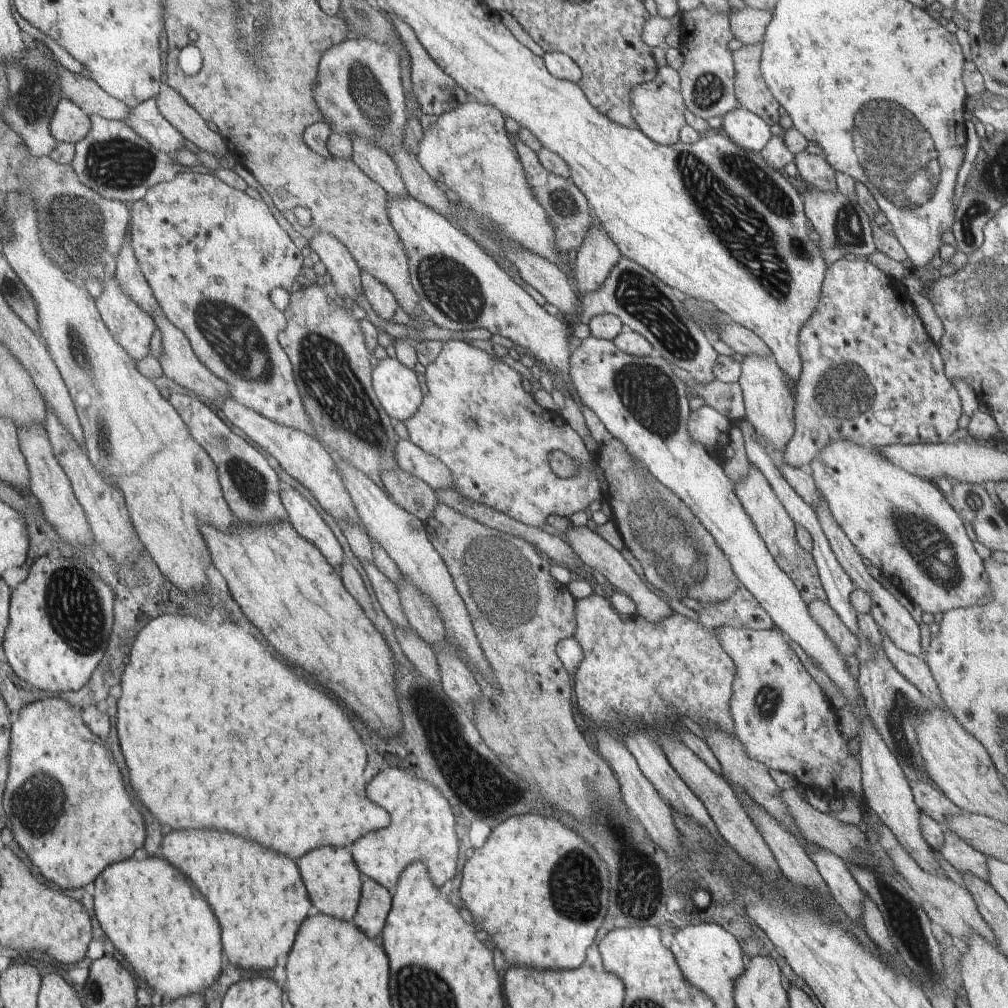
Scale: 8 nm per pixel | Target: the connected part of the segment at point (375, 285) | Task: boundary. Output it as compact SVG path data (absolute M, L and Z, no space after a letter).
M361 270L361 284L365 297L375 314L383 321L394 324L398 303L396 297L392 296L392 292L372 274L368 274L366 270Z

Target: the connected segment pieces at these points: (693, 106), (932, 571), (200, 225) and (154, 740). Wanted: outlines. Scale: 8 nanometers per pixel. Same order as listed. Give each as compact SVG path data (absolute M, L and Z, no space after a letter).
M698 5L694 10L681 12L681 18L677 21L681 31L679 49L684 56L682 68L678 72L681 72L686 108L705 121L724 116L740 105L737 88L734 88L737 71L734 68L734 35L730 32L730 16L731 13L724 12L714 14Z
M840 438L834 440L832 446L826 446L811 462L808 470L813 475L816 488L826 500L832 518L858 554L881 570L882 575L913 604L918 605L922 612L944 614L956 608L992 604L990 578L986 574L983 560L966 534L964 522L957 510L935 483L894 466L874 447Z
M187 168L177 176L174 176L174 179L150 187L142 200L131 203L133 219L130 220L130 240L132 240L136 262L138 262L138 266L150 285L156 300L158 300L158 304L160 304L165 317L188 338L188 342L190 342L190 346L194 354L200 359L200 362L218 376L218 378L222 378L226 382L226 385L230 386L230 394L232 394L234 399L240 404L246 405L246 408L258 412L260 416L265 416L268 420L276 422L276 424L298 429L310 434L317 440L323 441L324 435L318 439L316 434L314 434L312 418L308 416L305 405L302 404L301 393L298 390L298 386L296 386L296 380L294 380L292 364L290 364L286 352L282 350L282 346L278 342L278 332L282 332L286 328L286 318L270 302L270 290L272 288L276 289L276 286L280 286L280 288L286 288L289 292L292 291L292 284L294 284L294 280L300 274L300 268L304 264L302 262L304 260L302 258L302 252L298 250L298 246L294 246L294 242L290 240L290 236L286 234L286 230L276 222L272 210L266 206L266 202L263 199L258 200L256 198L254 200L245 191L234 190L234 188L222 190L222 186L224 184L220 182L220 179L216 178L216 175L192 172L190 168Z
M180 614L158 615L158 618L150 620L140 632L137 642L134 643L130 664L122 676L122 695L117 701L117 722L120 746L126 758L130 784L136 790L142 804L154 814L154 818L168 826L170 830L182 830L182 828L222 828L230 830L232 834L238 834L242 838L254 840L256 844L262 844L264 848L282 852L284 856L290 856L292 860L298 860L306 852L320 848L320 846L336 846L336 848L350 848L360 840L362 836L370 834L373 830L388 828L392 822L389 812L382 805L374 804L366 796L366 780L362 776L366 766L366 750L364 744L352 726L350 716L344 712L344 708L330 698L320 688L306 682L296 670L292 670L288 664L284 664L280 658L276 658L266 646L256 640L250 632L236 624L212 624L202 630L202 622L198 618L192 618L192 614L180 616Z

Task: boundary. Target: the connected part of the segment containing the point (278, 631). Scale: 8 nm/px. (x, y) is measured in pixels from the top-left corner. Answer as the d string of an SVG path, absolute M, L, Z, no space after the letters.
M240 522L239 525L240 528L234 534L222 532L208 524L202 526L201 532L212 556L212 563L226 579L233 599L246 618L286 660L310 672L380 736L390 738L400 732L404 720L396 708L399 706L396 702L398 692L395 676L398 669L394 666L394 654L380 632L366 618L360 604L348 594L336 570L326 562L324 553L302 538L290 522L276 522L274 526L254 526Z

